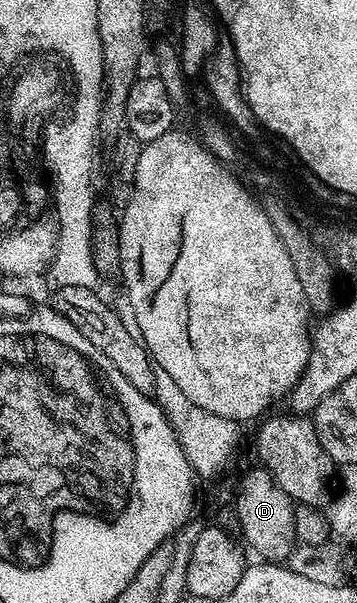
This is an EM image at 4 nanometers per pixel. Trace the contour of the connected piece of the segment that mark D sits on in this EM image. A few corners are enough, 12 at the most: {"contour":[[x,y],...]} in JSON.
{"contour":[[266,469],[251,471],[233,506],[246,546],[287,561],[296,502]]}

